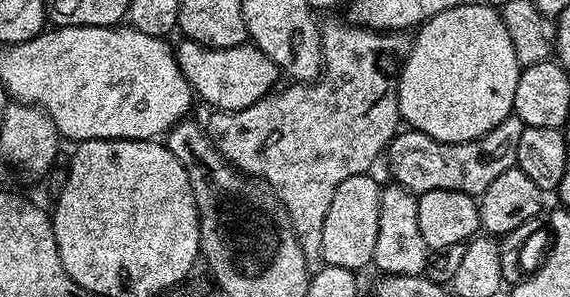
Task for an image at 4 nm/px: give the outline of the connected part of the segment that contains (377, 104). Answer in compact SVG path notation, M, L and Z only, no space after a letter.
M328 22L320 26L324 68L316 81L292 82L285 90L277 88L262 100L250 104L250 108L217 110L209 113L206 121L206 129L221 156L241 174L247 174L272 187L276 199L284 205L285 212L292 219L296 237L300 239L300 246L309 260L319 255L322 224L326 224L326 212L330 209L330 200L334 200L338 184L350 176L369 173L379 158L381 161L402 126L396 77L398 59L406 42L400 39L403 37L399 33L369 30L366 26L348 22Z

